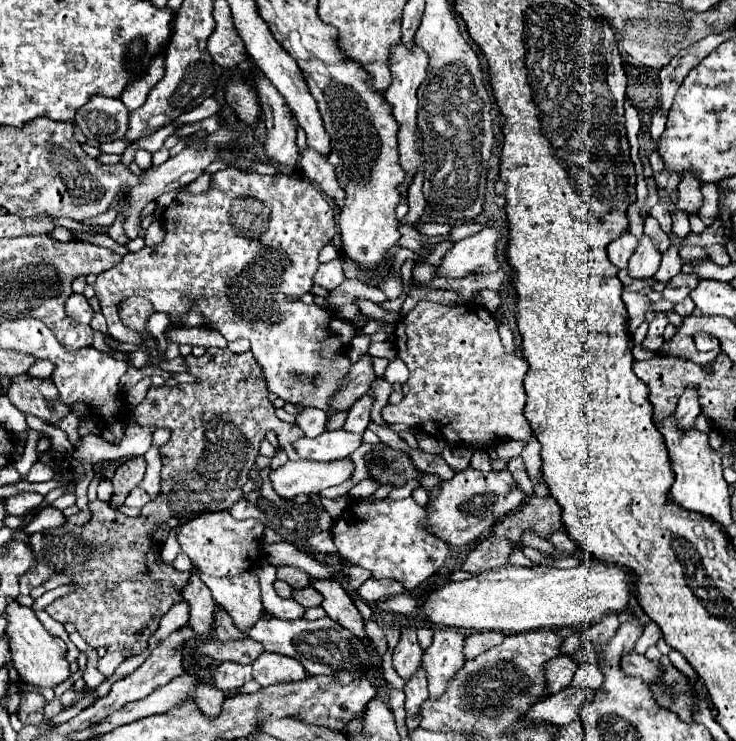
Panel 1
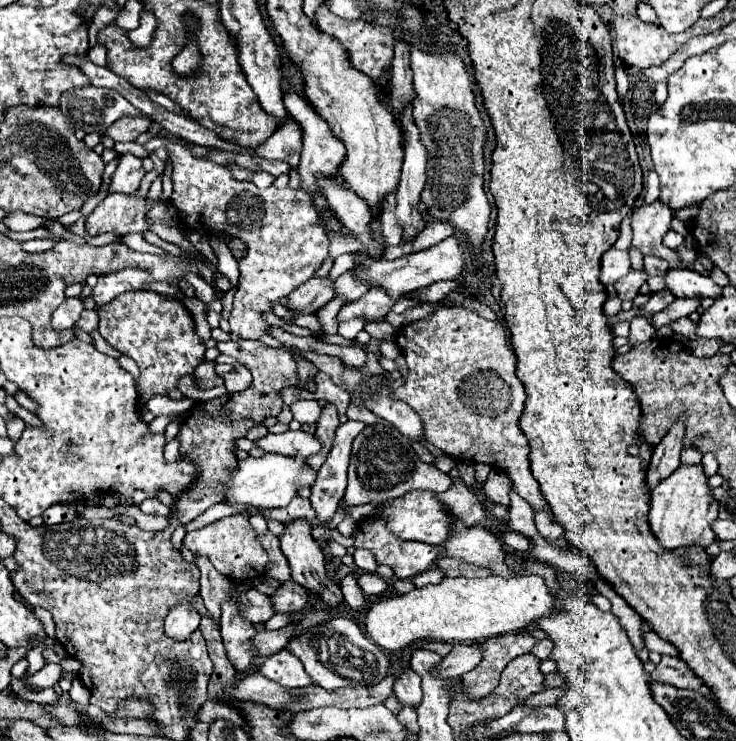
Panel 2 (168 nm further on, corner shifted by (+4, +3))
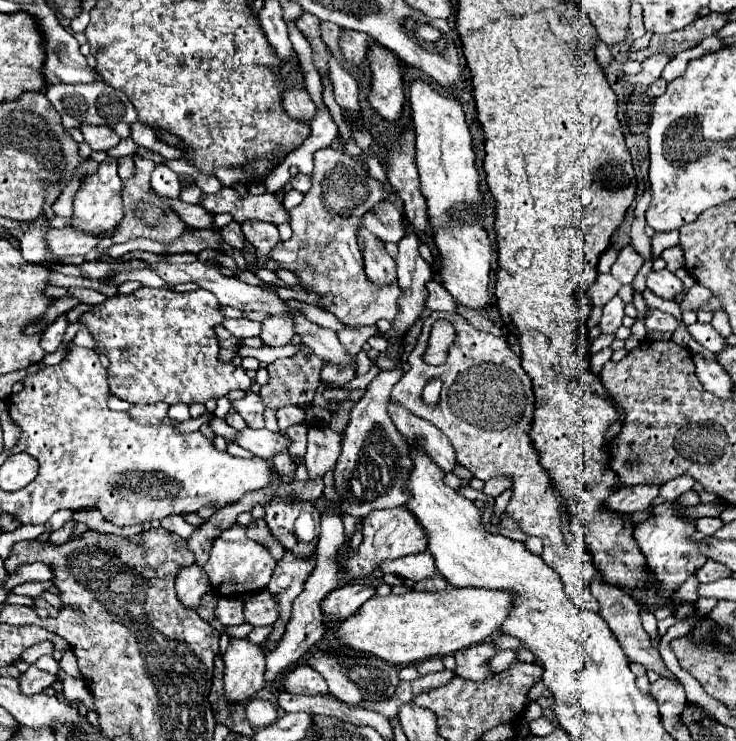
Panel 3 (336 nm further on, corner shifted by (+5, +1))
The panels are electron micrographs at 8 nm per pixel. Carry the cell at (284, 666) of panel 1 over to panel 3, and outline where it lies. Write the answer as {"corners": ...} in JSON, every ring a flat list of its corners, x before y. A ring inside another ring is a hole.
{"corners":[[309,665,291,667,291,669,281,677,281,687,287,689,289,693,301,693,301,695,327,693,327,683,325,683,325,679,323,679,317,671,313,671]]}

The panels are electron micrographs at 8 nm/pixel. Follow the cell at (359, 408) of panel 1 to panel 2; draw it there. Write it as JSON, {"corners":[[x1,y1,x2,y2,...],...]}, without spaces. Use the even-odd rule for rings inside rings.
{"corners":[[346,421,338,427,330,457,326,459,326,465,322,465,322,469,318,471,318,477,312,485,310,503,318,513,318,521,322,527,326,527,326,523,334,517,334,513,338,511,338,503,344,497,350,447,354,437,362,429,364,429,364,423,360,421]]}

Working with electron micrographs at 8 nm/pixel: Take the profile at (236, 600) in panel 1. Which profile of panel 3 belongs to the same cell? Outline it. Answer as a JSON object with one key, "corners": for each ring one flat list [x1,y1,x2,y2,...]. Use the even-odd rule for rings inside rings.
{"corners":[[229,637,229,645,227,651,223,655,223,663,225,663,225,695,231,703,243,703,249,701,249,697,253,693,257,693,259,689,265,687,265,651,261,649,261,645,249,641,247,637,239,639,239,637]]}

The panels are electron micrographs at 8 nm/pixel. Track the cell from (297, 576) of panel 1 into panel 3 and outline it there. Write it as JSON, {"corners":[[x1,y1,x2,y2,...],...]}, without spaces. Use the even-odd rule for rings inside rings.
{"corners":[[265,519,253,521,253,523,247,527,247,535,249,535,249,539,253,539,253,541,261,543,263,547,267,547,277,561,285,555,285,549,281,547,281,543,277,543,277,541,273,539,273,535,269,533,269,527,267,527]]}

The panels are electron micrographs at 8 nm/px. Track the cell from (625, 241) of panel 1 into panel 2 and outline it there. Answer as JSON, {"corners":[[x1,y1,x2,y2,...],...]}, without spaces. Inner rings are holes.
{"corners":[[608,249,602,255,602,273,600,273,600,283,604,287,614,285,620,277,624,277,630,271,630,257,628,251,618,251,618,249]]}

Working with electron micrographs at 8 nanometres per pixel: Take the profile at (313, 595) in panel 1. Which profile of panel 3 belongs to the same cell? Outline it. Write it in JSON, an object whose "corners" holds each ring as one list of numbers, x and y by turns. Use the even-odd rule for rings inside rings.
{"corners":[[267,589,245,595,245,621,247,623,251,623,253,627,273,625,277,617,279,617,277,601]]}

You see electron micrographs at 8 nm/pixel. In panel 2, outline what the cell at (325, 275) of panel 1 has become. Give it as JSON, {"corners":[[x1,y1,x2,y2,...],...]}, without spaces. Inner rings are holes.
{"corners":[[312,277,310,281,302,283,286,297,288,299,286,307,292,313,316,313,334,297,332,285,334,283,328,277,322,277,322,279]]}

